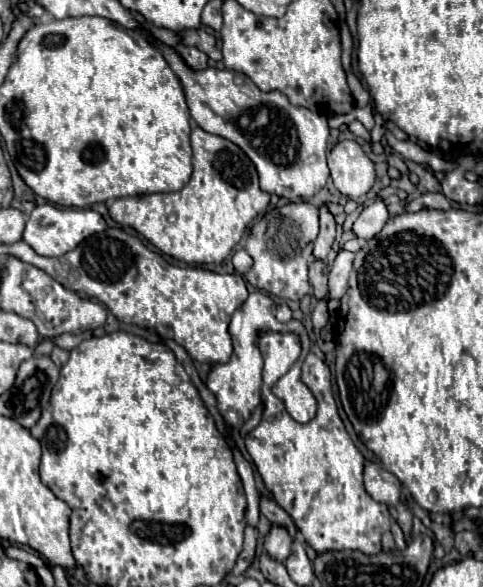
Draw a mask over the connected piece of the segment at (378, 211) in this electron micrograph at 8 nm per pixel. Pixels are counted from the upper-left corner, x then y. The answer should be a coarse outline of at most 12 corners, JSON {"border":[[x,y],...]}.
{"border":[[383,200],[365,206],[353,234],[371,240],[385,226],[389,212]]}

